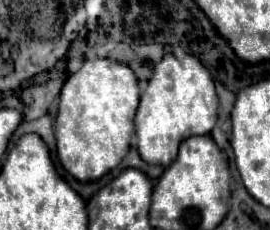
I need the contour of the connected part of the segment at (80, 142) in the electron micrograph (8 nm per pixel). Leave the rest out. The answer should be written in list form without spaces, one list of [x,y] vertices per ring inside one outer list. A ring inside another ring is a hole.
[[[89,59],[65,81],[55,119],[55,137],[59,161],[75,179],[95,181],[117,167],[127,155],[135,131],[133,119],[139,93],[131,67],[115,59]]]

